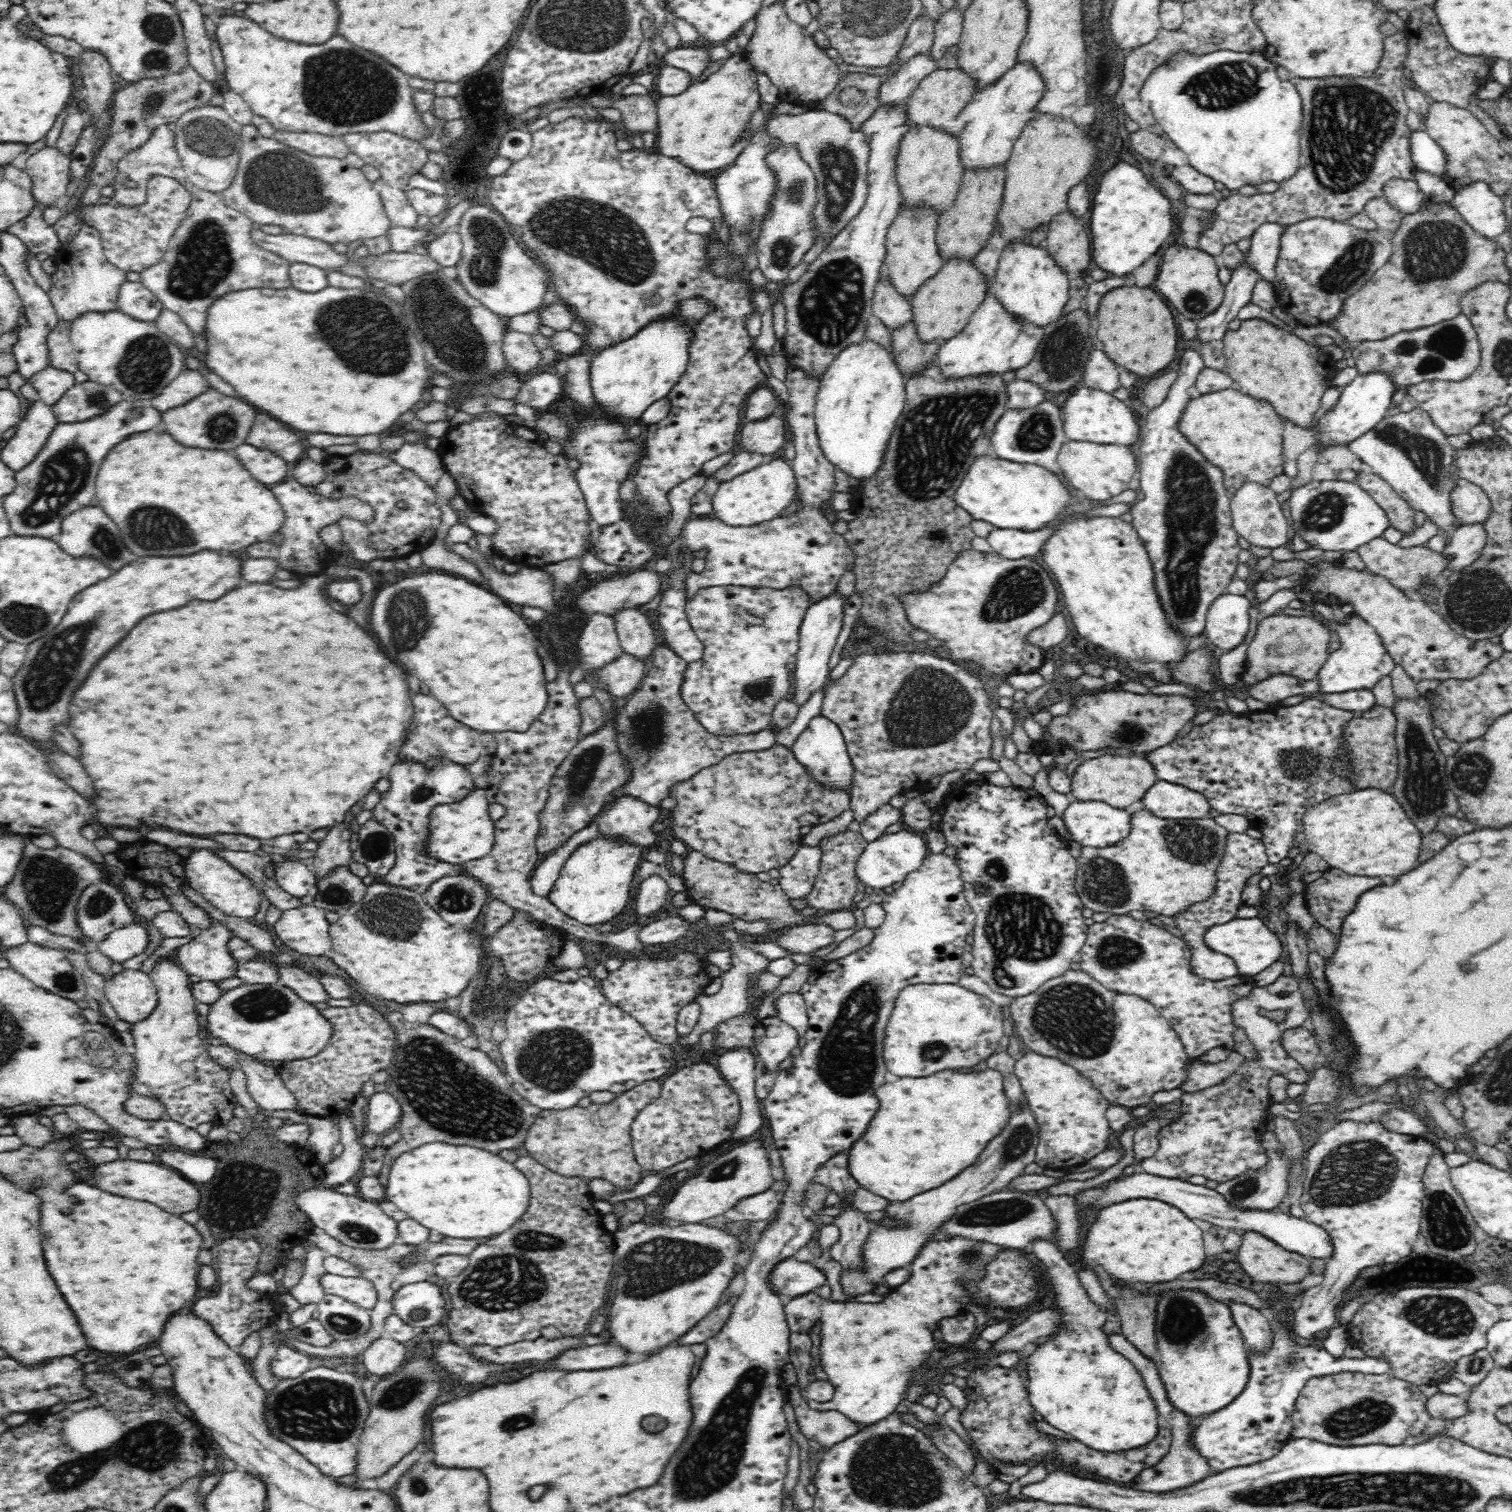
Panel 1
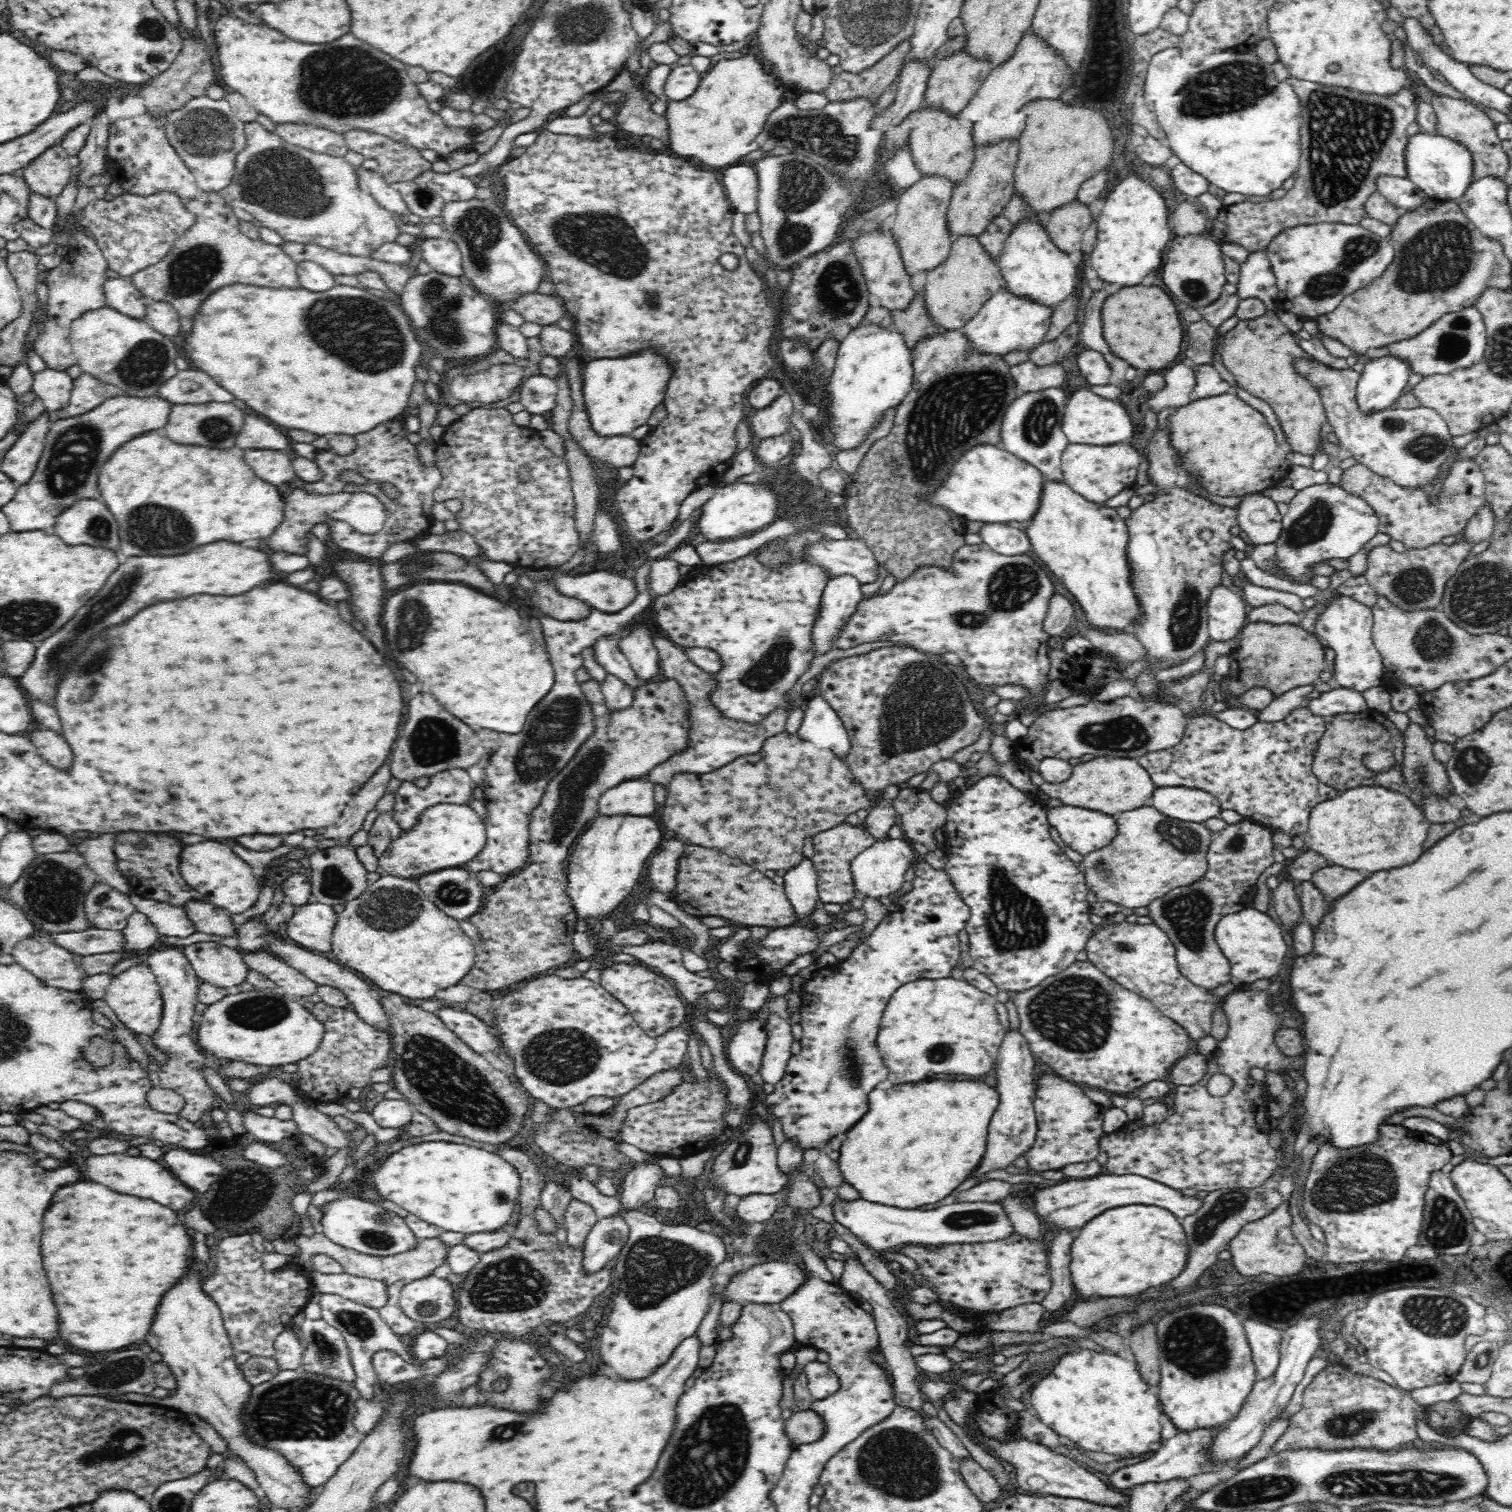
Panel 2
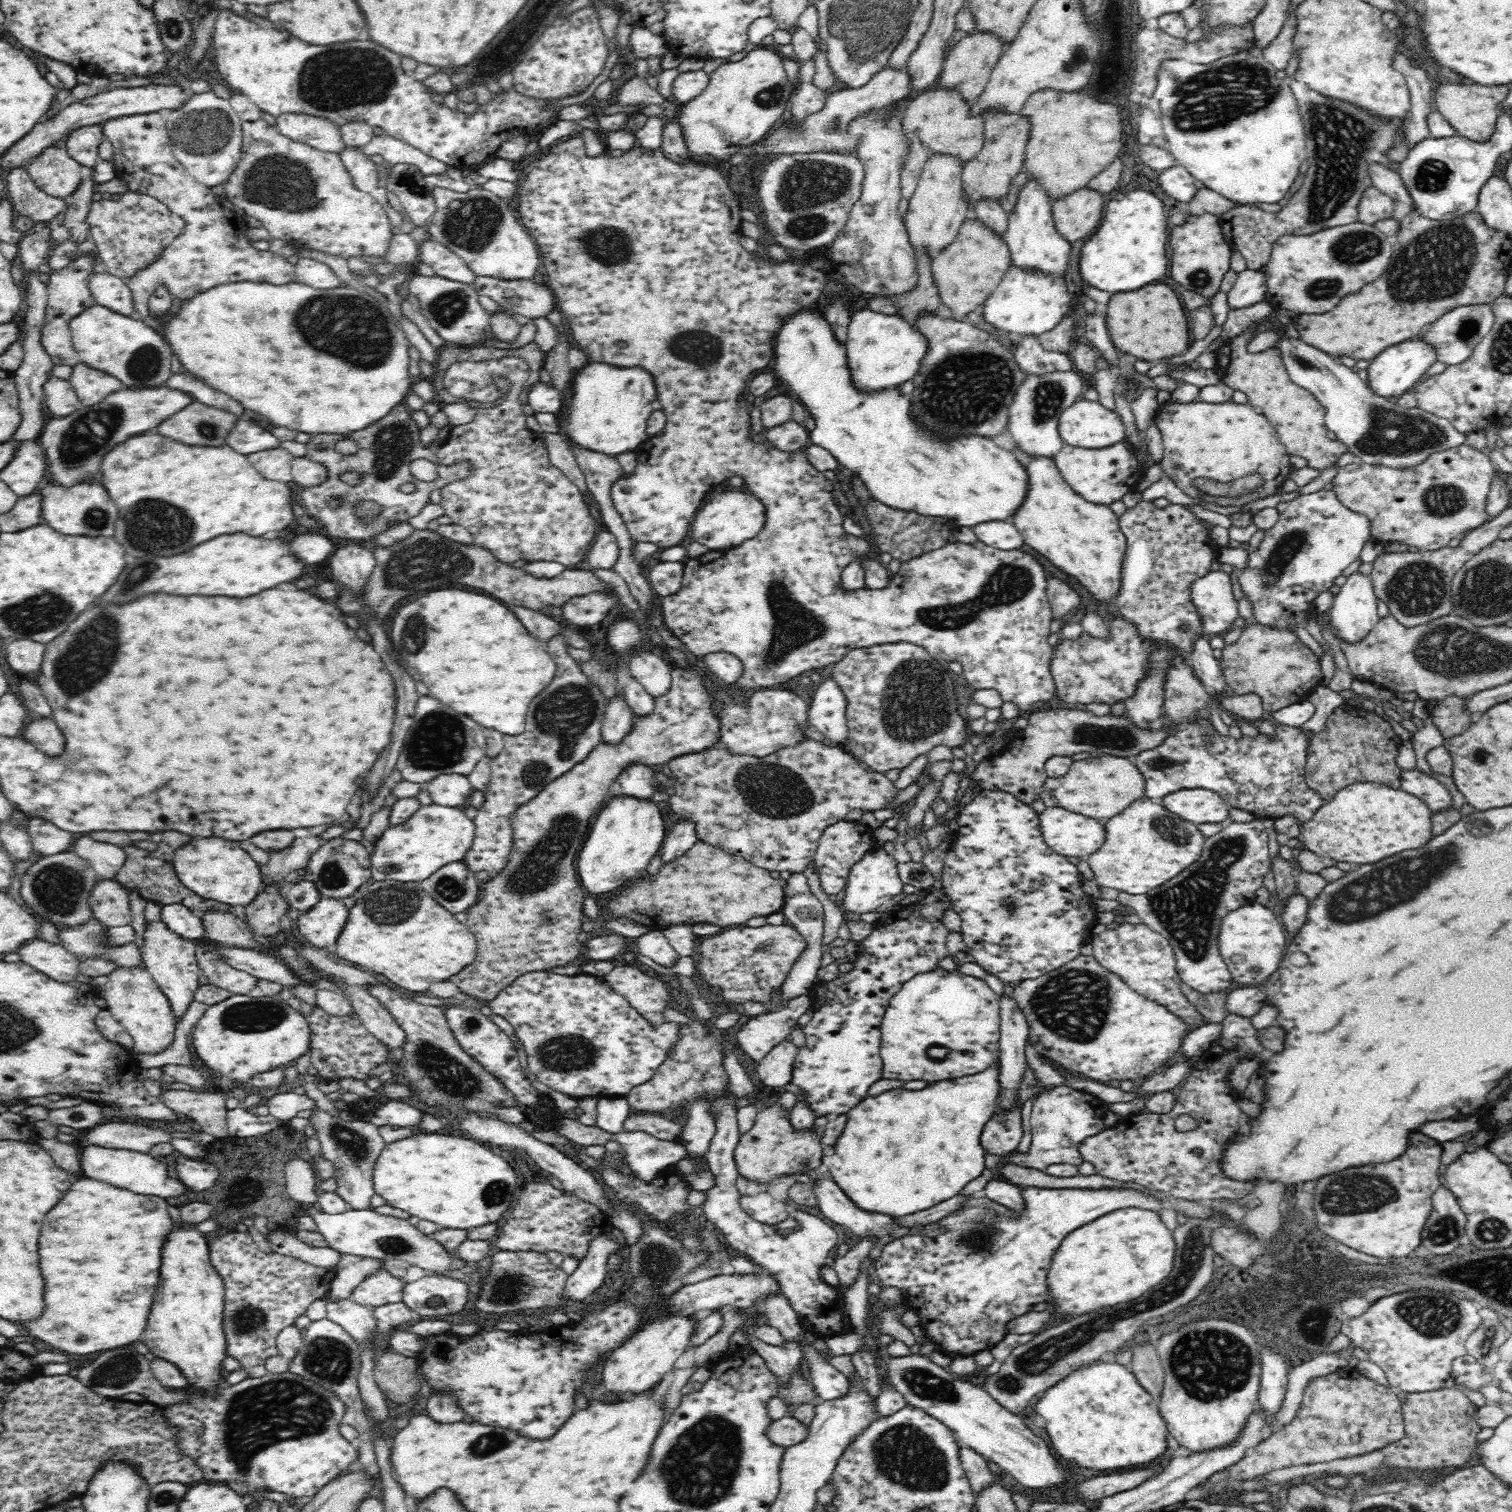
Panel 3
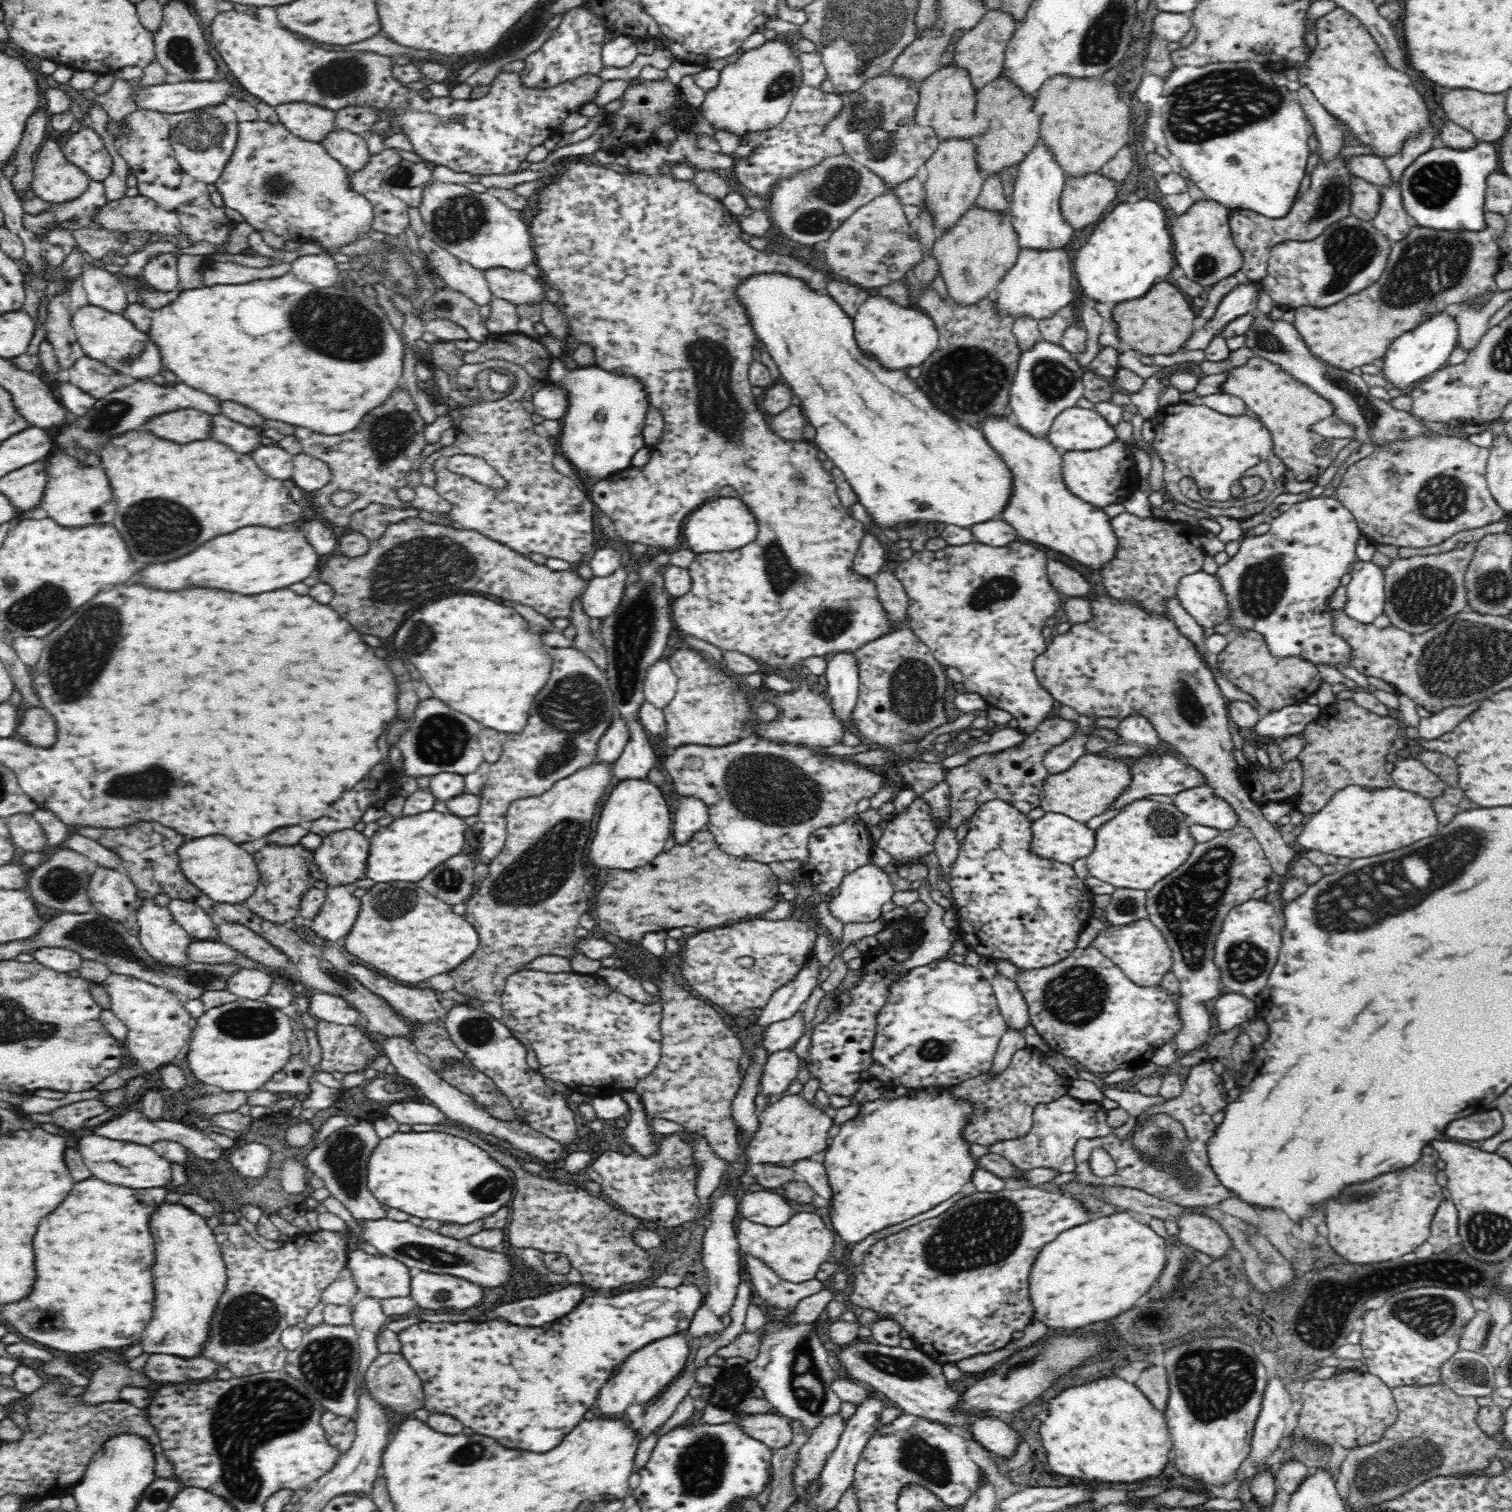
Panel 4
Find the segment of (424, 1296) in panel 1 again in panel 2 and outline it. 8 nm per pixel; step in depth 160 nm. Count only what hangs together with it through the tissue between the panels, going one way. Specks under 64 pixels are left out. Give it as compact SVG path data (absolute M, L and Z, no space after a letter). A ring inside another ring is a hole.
M432 1274L405 1282L398 1304L408 1318L434 1324L452 1316L455 1310L453 1292L450 1280Z

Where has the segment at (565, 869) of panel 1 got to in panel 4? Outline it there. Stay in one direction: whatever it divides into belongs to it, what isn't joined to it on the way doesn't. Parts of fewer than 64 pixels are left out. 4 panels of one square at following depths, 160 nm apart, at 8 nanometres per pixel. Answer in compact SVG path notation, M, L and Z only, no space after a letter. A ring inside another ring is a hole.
M650 780L642 781L624 781L619 782L612 790L606 803L602 808L600 820L598 820L596 836L592 844L588 846L588 860L590 866L596 874L607 872L608 870L636 870L642 866L648 866L653 858L664 852L664 844L670 838L670 813L666 804L664 795L659 787Z

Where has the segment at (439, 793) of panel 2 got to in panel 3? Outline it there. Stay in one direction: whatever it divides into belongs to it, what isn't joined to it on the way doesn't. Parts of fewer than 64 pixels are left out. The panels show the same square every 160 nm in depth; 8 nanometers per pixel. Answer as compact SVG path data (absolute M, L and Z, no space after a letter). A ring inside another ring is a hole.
M450 772L442 773L422 786L427 789L434 804L459 808L467 806L474 791L465 774Z

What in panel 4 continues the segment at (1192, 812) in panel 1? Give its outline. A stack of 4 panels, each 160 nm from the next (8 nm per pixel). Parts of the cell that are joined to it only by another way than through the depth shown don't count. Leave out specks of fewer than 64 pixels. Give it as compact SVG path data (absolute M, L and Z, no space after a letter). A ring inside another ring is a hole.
M1197 786L1172 796L1178 812L1188 818L1190 824L1230 830L1239 824L1235 810L1219 796L1212 786Z

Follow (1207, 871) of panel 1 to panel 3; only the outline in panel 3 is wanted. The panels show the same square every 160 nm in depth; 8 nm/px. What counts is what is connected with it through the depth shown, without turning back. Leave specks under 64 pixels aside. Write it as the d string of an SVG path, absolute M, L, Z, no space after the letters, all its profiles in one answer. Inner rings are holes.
M1140 798L1133 802L1124 812L1114 818L1103 821L1106 828L1106 842L1086 858L1094 878L1099 886L1116 888L1126 894L1146 894L1148 891L1162 886L1170 878L1191 867L1202 856L1206 836L1197 828L1197 824L1175 816L1161 804L1152 803L1150 798Z

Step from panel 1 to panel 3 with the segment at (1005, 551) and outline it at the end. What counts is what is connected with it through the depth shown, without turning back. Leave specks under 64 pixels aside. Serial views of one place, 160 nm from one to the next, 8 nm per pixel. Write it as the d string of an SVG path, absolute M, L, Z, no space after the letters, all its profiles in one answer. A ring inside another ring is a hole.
M990 521L975 525L972 529L980 541L999 550L1021 550L1024 546L1022 533L1014 523Z

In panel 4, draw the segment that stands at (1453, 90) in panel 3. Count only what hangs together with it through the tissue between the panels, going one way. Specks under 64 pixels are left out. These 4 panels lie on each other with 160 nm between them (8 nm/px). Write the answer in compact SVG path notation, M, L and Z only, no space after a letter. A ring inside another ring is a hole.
M1450 88L1442 94L1440 102L1442 102L1441 106L1447 118L1472 134L1477 141L1494 142L1497 139L1502 139L1509 128L1505 120L1506 98L1504 98L1504 94L1486 94L1476 89Z

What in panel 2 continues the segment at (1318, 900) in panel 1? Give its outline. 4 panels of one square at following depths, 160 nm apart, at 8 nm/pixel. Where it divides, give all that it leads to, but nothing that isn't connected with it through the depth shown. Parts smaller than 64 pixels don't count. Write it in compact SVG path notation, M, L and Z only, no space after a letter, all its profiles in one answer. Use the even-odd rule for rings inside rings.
M1327 865L1315 871L1309 881L1322 893L1328 910L1334 908L1336 901L1355 889L1358 884L1362 884L1364 878L1368 876L1372 874L1362 874L1341 866Z

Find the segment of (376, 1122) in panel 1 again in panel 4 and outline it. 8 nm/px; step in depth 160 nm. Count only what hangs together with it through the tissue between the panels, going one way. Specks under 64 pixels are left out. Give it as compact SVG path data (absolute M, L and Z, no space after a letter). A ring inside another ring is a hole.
M404 1101L393 1103L386 1108L388 1116L398 1120L400 1124L438 1124L440 1120L446 1118L445 1114L433 1104Z

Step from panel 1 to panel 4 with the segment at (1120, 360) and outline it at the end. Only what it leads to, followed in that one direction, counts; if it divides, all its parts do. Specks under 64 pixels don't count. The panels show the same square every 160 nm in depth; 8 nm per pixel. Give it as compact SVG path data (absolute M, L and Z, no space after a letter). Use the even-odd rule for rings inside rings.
M1158 282L1142 298L1118 302L1112 310L1112 320L1116 322L1118 336L1124 344L1128 344L1132 350L1142 352L1142 355L1152 357L1157 354L1172 355L1178 352L1178 348L1185 346L1192 334L1194 314L1186 298L1172 284Z

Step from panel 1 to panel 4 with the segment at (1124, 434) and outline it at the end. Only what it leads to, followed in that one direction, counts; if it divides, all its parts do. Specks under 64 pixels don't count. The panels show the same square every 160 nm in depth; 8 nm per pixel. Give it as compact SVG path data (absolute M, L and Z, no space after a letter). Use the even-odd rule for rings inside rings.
M1073 406L1055 418L1048 440L1066 451L1096 450L1116 441L1117 434L1115 426L1095 408Z

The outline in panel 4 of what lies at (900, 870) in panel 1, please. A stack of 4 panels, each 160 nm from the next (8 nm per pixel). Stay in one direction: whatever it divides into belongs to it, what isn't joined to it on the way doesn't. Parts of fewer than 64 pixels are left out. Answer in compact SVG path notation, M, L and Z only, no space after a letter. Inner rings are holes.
M864 863L847 874L838 891L829 902L829 911L842 924L852 922L872 922L880 918L881 908L894 896L894 884L890 882L888 872L878 864Z

